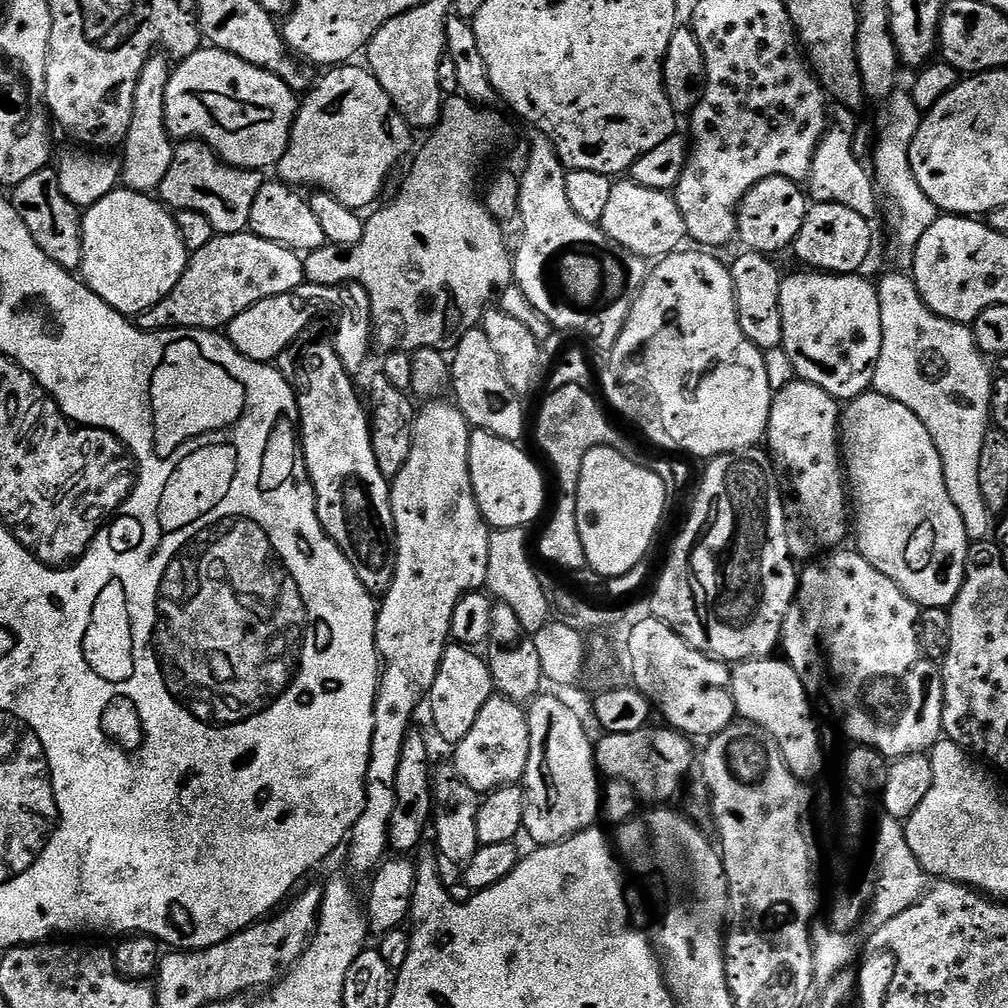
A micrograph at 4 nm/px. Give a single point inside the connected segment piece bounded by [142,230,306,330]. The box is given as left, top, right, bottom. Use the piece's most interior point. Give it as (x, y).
(231, 273)

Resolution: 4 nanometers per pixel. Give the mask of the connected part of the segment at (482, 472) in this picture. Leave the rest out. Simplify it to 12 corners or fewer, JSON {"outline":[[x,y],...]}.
{"outline":[[479,430],[470,482],[489,529],[527,529],[544,476],[519,443]]}

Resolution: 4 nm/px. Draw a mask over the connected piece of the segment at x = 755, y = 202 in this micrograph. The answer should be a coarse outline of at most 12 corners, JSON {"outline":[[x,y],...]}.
{"outline":[[775,176],[744,195],[736,234],[765,254],[796,241],[809,207],[797,181]]}

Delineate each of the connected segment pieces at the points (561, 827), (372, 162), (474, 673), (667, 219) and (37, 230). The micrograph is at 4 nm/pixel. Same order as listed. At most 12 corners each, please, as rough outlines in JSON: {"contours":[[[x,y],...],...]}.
{"contours":[[[527,705],[523,831],[569,840],[600,820],[593,737],[572,708]],[[367,67],[299,101],[274,172],[371,209],[410,129]],[[449,643],[426,697],[449,746],[494,694],[488,661]],[[613,183],[598,226],[646,262],[686,240],[675,199]],[[45,170],[10,203],[46,258],[82,262],[82,212]]]}

